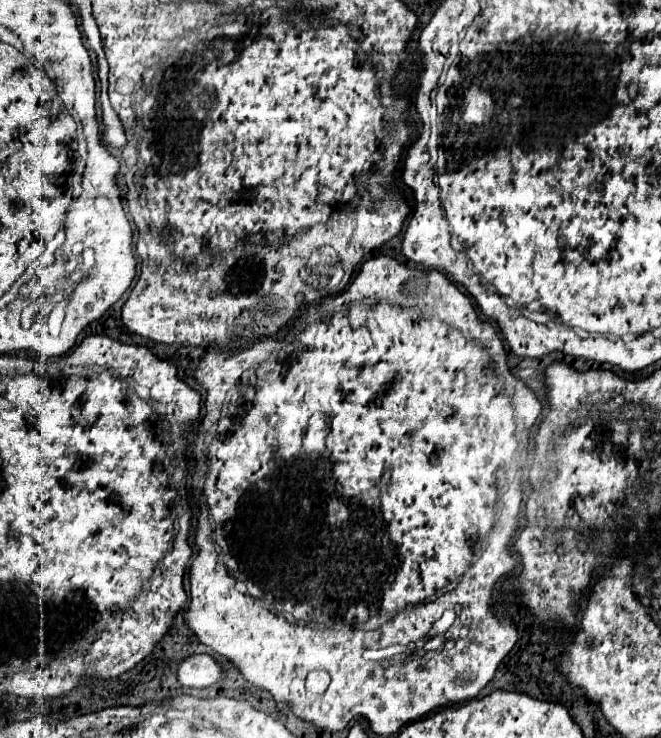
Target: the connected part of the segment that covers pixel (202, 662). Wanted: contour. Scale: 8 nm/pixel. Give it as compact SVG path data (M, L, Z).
M193 654L179 662L177 680L187 688L209 688L223 680L223 670L209 654Z

